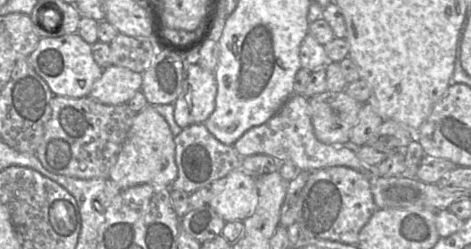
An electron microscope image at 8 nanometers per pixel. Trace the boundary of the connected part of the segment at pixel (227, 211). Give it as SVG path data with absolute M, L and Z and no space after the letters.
M236 169L214 181L209 189L212 194L209 205L225 221L243 221L251 216L258 204L256 179L242 169Z

